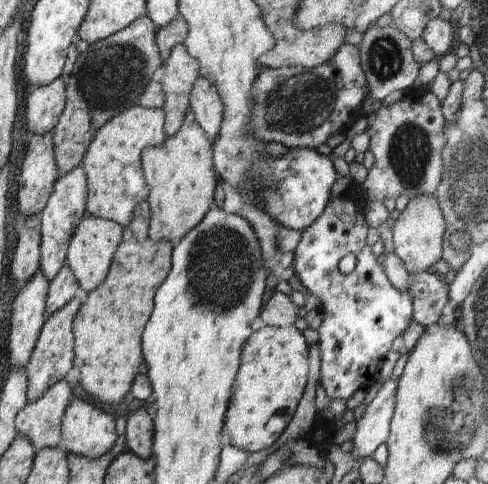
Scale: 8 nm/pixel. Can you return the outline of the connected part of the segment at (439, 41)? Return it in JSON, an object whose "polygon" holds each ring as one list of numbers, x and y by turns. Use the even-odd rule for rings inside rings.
{"polygon":[[439,17,431,19,426,23,421,38,438,58,454,52,457,45,453,23]]}

